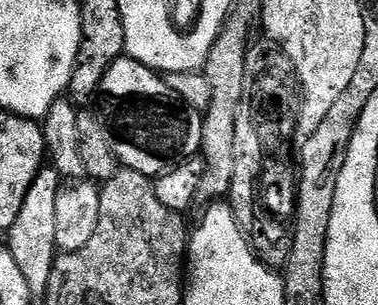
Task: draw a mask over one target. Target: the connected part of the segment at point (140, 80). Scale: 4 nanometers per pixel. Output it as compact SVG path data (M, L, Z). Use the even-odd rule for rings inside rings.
M124 56L112 64L109 72L105 72L105 80L101 80L101 84L99 85L98 102L98 113L101 115L103 125L107 128L107 139L109 140L109 144L113 144L113 152L117 156L120 167L132 170L133 172L141 172L145 177L154 180L167 170L172 170L174 166L180 166L183 162L196 157L203 149L203 114L193 109L189 104L185 104L185 100L181 100L181 96L177 96L177 92L173 92L173 88L169 88L167 81L160 77L156 71L150 70L148 66L141 64L137 60Z

